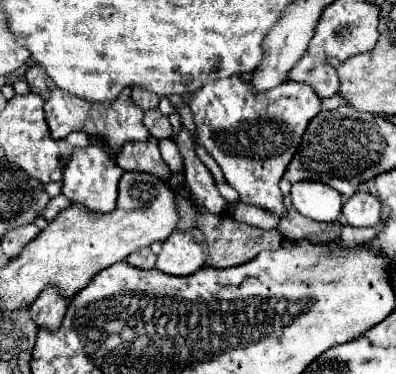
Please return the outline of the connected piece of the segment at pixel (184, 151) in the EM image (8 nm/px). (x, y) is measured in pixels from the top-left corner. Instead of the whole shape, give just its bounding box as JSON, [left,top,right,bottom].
[175,127,227,213]

